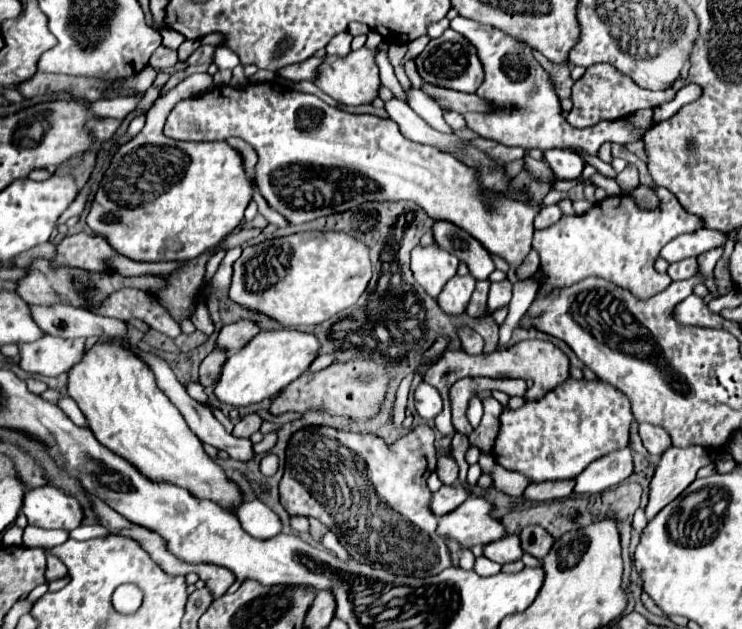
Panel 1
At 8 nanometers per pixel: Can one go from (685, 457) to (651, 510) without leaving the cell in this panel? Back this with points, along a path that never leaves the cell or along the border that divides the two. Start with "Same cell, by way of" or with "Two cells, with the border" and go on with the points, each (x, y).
Same cell, by way of (661, 497)

